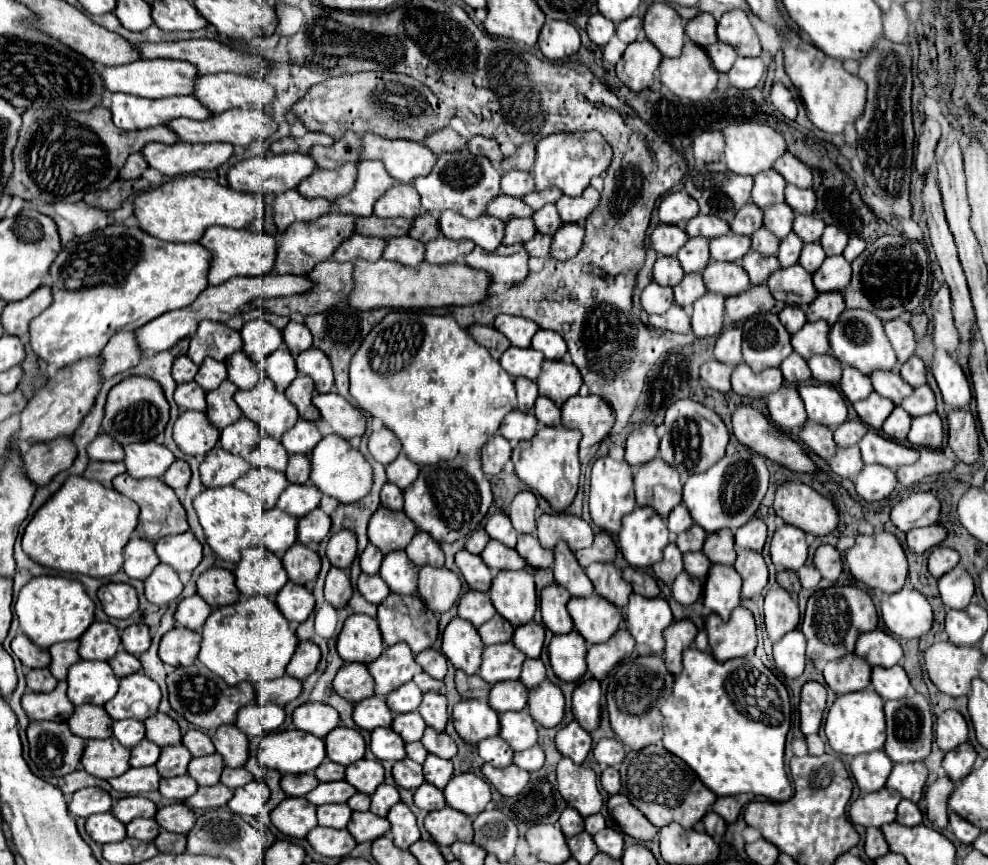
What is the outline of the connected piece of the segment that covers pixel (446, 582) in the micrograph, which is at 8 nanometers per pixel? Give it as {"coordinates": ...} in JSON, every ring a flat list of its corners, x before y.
{"coordinates":[[422,567,418,579,418,595,434,613,446,613,460,597,462,583,456,573,442,567]]}

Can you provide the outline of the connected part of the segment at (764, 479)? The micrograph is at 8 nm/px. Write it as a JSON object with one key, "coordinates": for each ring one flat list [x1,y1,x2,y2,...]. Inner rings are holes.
{"coordinates":[[738,451,732,457,726,455,716,465,712,465,704,473,696,473,688,477,684,485,684,503,696,525,704,527,708,533,730,529,736,531,744,523,748,523,758,511,762,497,768,489,768,469,764,459,754,451]]}

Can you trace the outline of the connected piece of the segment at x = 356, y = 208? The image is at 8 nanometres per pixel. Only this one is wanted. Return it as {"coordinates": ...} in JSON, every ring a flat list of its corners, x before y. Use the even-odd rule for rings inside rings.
{"coordinates":[[360,161,358,179,352,193,340,197,334,205,342,213,354,213,358,217,370,217,372,207,380,195,384,195,394,185,382,161]]}

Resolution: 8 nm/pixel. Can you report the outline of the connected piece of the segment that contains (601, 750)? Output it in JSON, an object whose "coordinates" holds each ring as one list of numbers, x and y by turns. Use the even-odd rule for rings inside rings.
{"coordinates":[[602,739,600,743,596,743,594,747,594,759,600,763,600,765,620,765,626,751,624,751,624,745,616,739]]}

